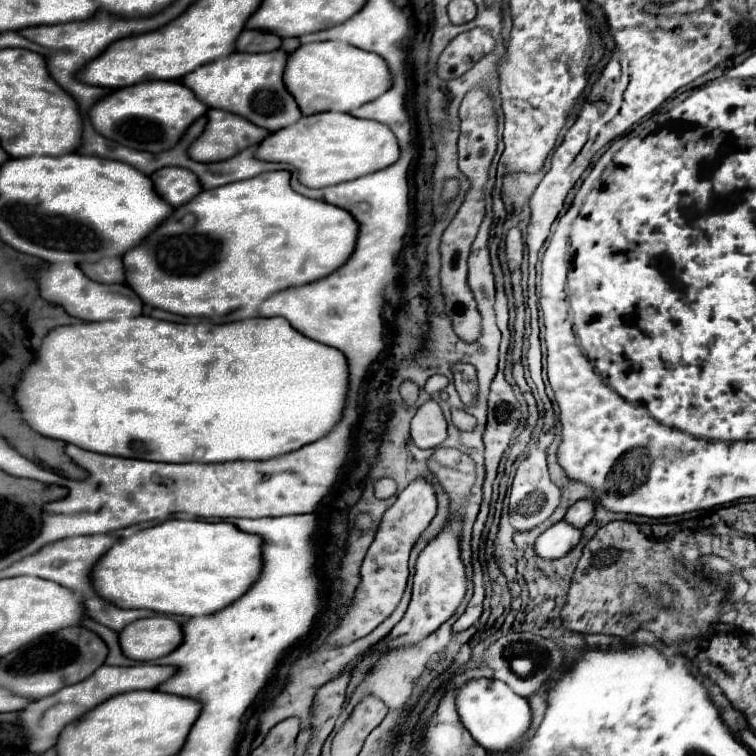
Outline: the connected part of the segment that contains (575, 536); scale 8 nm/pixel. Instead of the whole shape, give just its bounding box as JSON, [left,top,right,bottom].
[535,521,581,561]

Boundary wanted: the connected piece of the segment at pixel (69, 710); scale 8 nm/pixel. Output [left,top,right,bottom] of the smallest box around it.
[19,665,175,755]

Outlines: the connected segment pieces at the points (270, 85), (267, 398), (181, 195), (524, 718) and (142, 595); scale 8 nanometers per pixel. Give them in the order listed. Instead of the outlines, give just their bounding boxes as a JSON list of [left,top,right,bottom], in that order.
[[181,51,303,131],[15,317,349,463],[151,167,201,207],[457,679,531,751],[91,519,261,617]]

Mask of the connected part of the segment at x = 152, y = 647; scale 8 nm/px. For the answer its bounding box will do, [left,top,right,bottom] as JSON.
[119,617,183,661]

